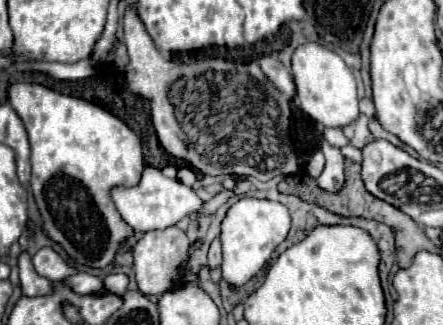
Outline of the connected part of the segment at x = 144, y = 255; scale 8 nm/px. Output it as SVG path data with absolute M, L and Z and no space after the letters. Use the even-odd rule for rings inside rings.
M176 226L146 232L134 246L134 272L138 290L146 296L162 296L184 284L184 276L190 272L190 240L186 232Z

